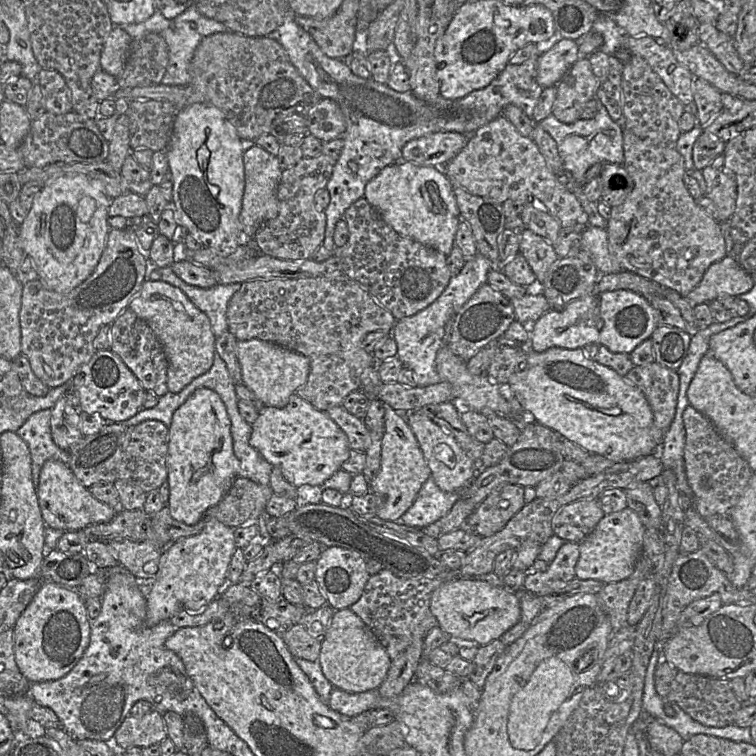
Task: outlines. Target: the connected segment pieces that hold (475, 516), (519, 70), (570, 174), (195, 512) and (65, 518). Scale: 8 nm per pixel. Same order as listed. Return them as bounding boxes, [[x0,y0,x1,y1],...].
[[467,483,525,537],[268,12,543,251],[538,100,624,184],[167,388,240,525],[37,459,123,531]]

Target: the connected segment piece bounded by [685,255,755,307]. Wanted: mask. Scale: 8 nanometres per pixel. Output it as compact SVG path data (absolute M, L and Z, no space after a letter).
M727 255L707 269L699 285L685 298L694 307L725 296L738 297L749 292L754 284L737 260Z

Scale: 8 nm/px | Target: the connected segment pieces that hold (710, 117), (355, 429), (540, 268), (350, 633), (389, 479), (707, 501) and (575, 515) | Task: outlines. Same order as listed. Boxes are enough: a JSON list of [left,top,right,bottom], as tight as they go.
[[693,79,723,127],[326,405,371,452],[520,229,559,284],[319,608,391,693],[370,403,431,521],[683,404,753,518],[552,499,605,543]]

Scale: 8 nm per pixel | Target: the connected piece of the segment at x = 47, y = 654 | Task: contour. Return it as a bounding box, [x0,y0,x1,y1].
[13,582,90,683]

